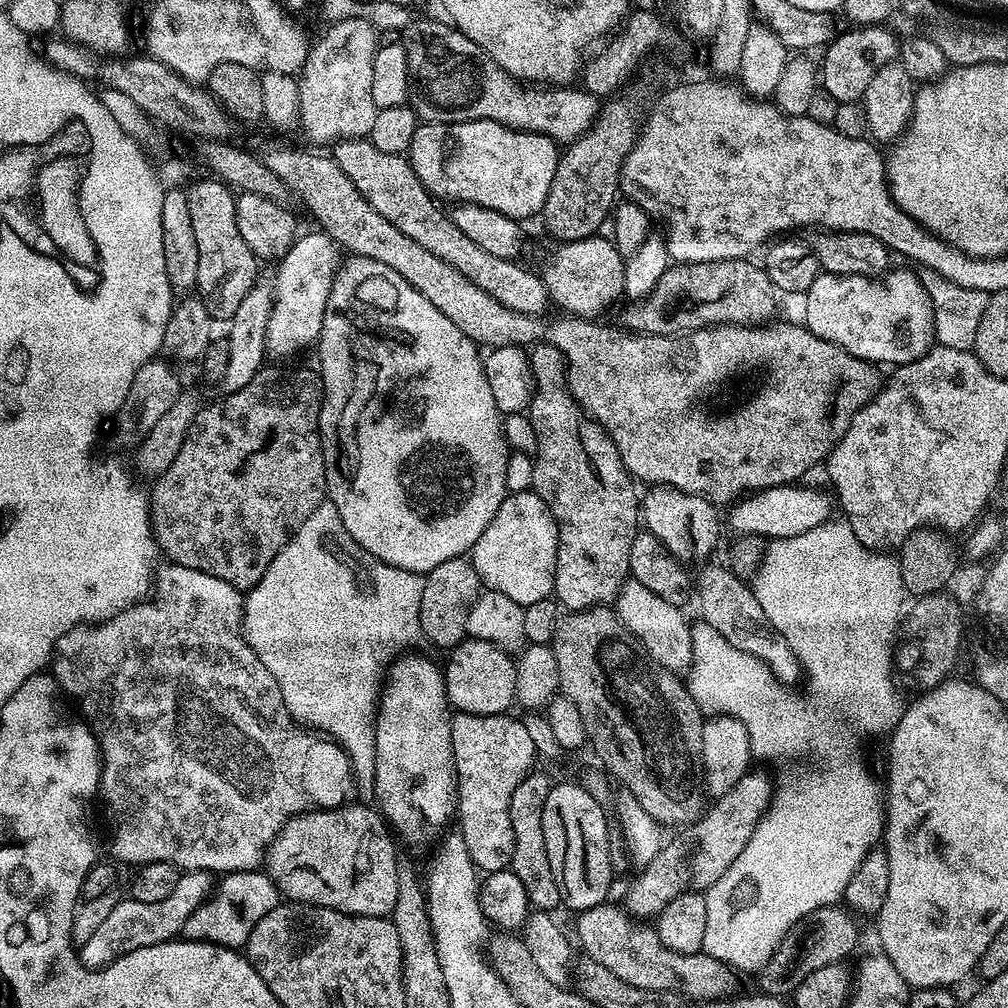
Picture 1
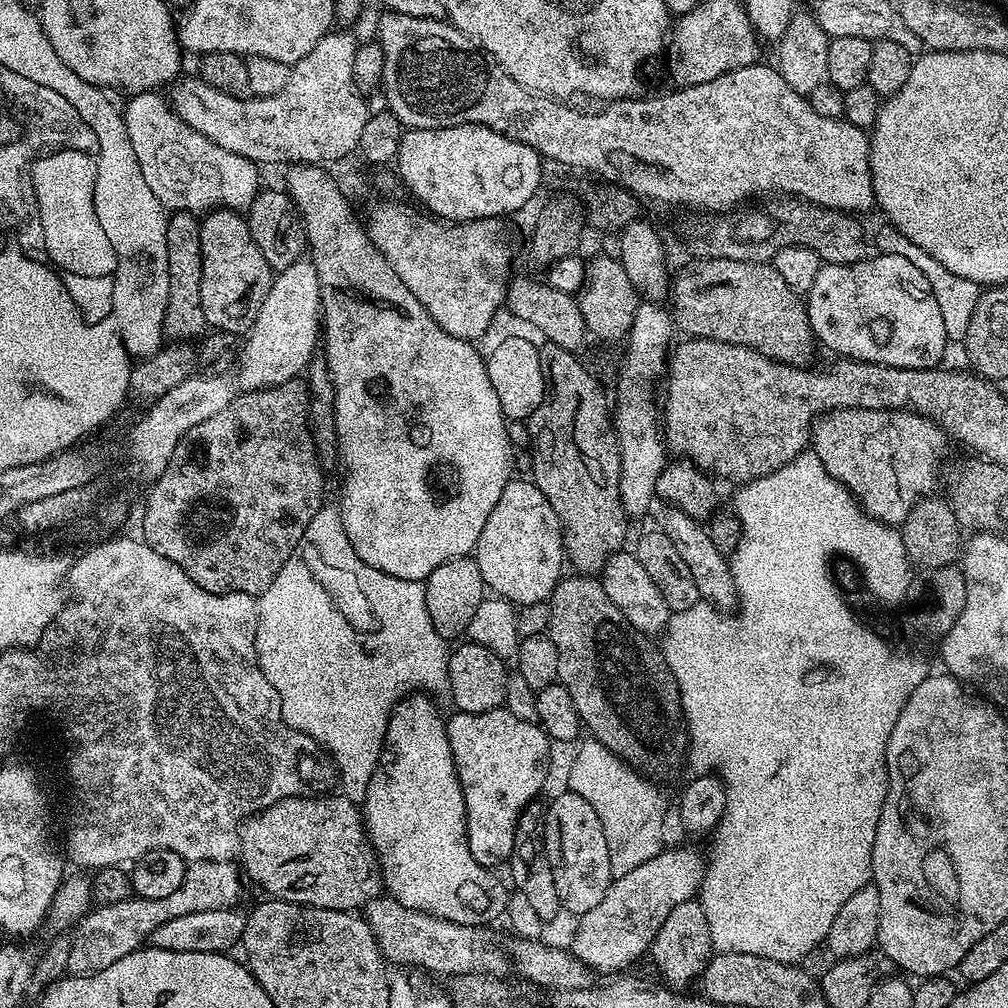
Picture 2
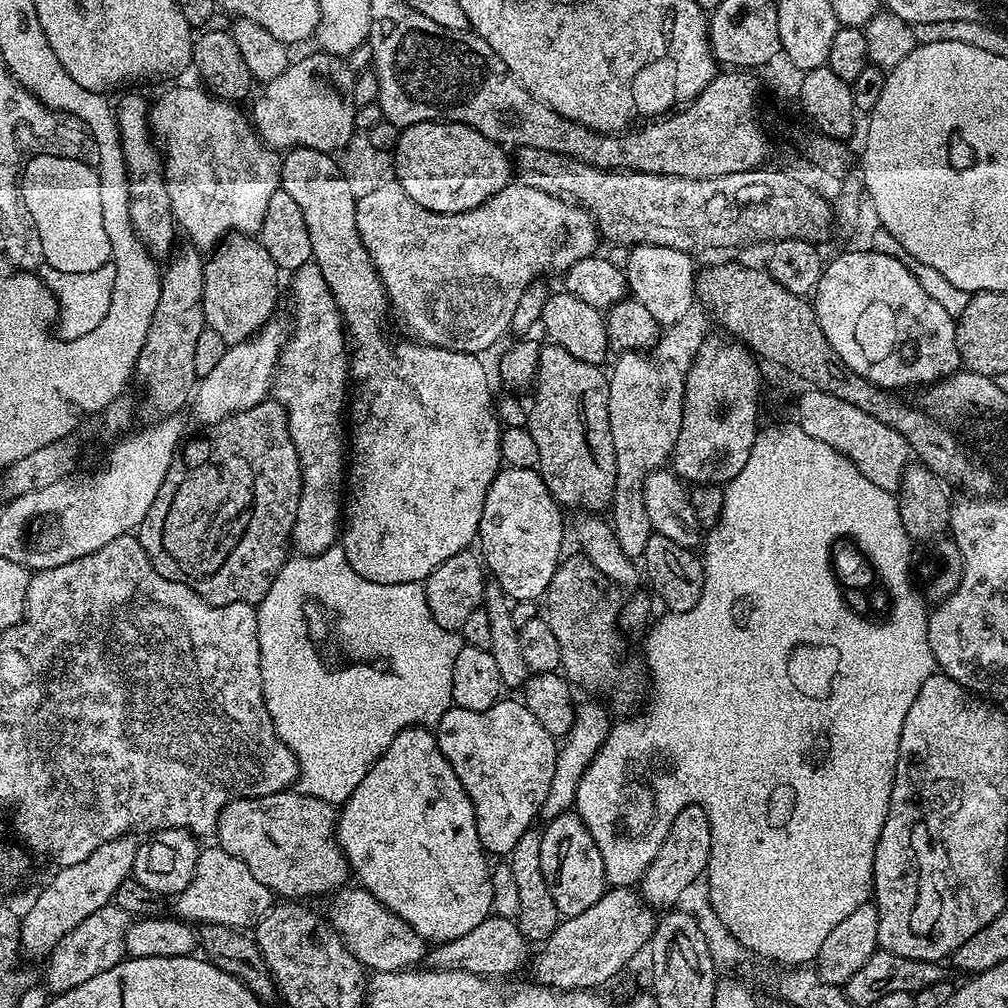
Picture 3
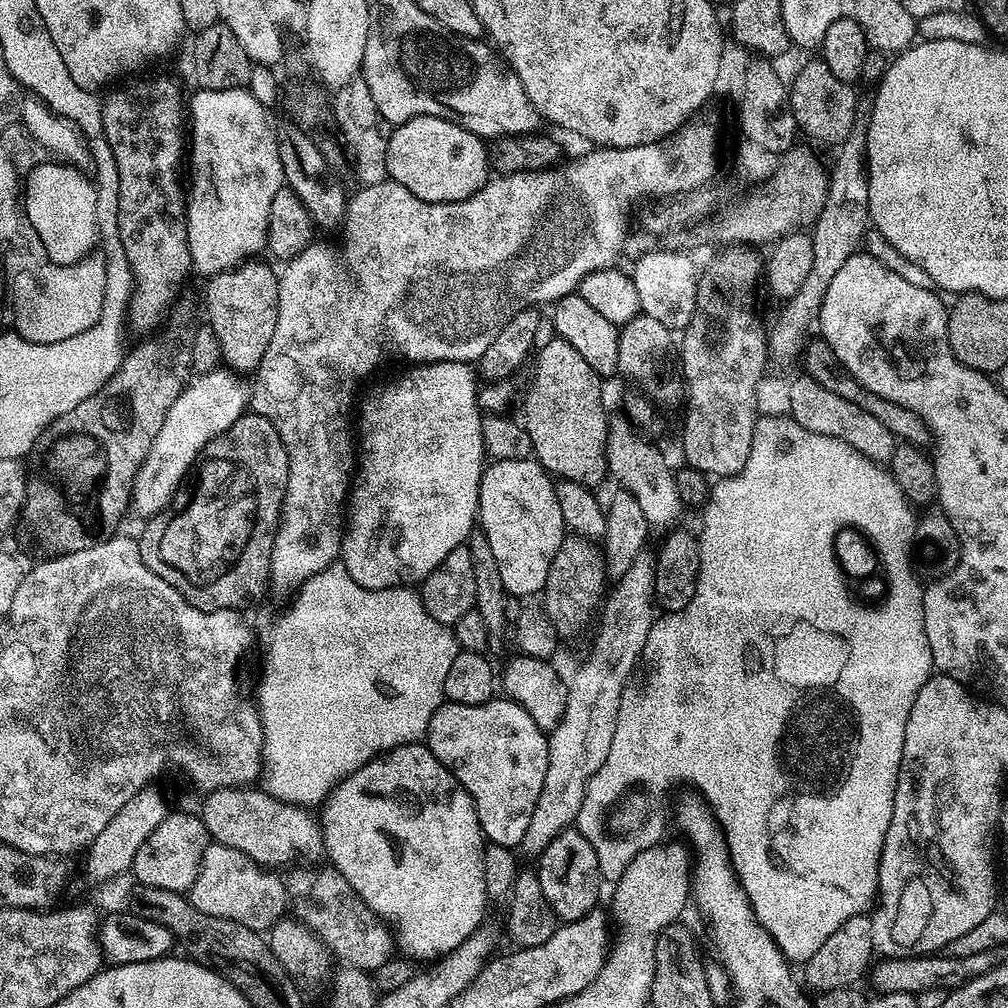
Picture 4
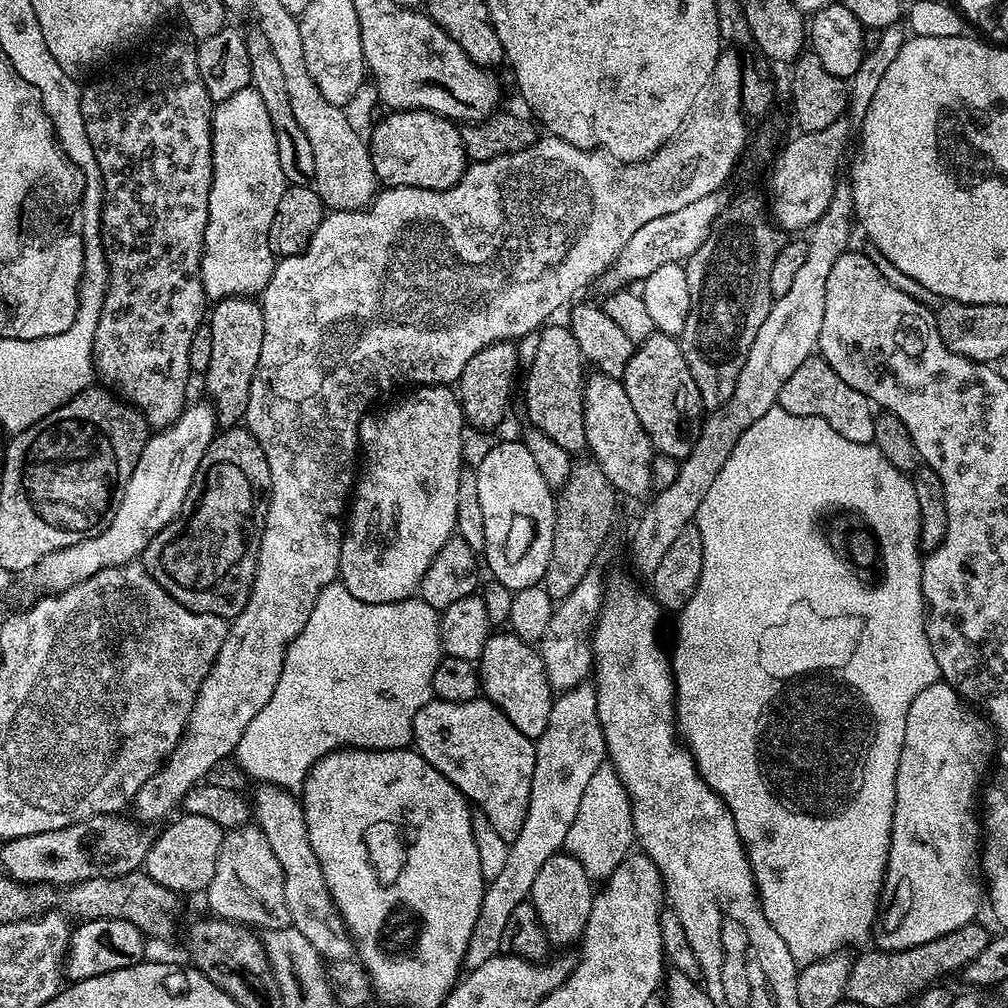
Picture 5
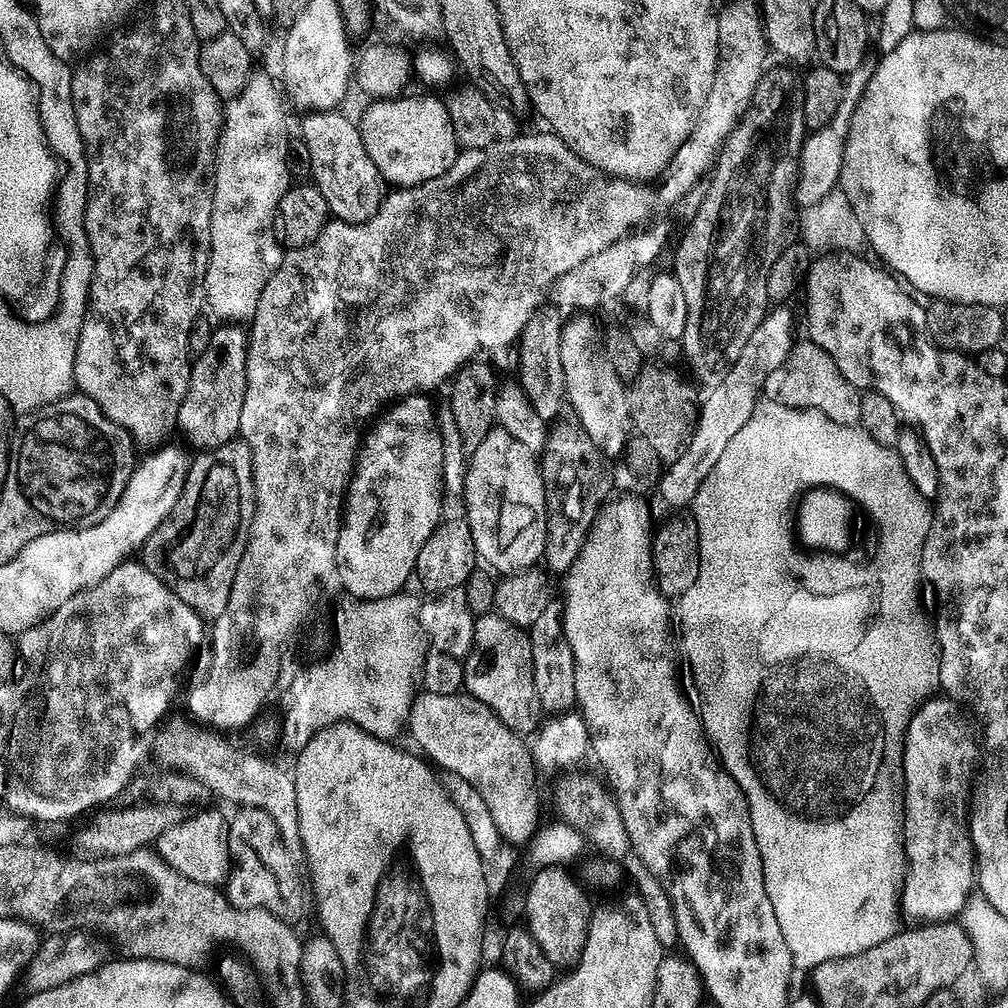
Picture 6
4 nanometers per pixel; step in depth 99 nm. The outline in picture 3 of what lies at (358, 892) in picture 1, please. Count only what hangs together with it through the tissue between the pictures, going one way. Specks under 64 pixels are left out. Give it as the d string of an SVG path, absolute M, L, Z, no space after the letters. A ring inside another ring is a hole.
M285 790L254 798L238 798L228 801L228 805L220 811L214 840L219 848L226 850L226 854L234 854L234 858L246 862L246 870L250 870L250 874L254 874L254 878L258 878L258 882L262 882L262 886L266 886L277 897L323 897L345 887L350 880L348 859L344 857L340 840L336 836L337 819L338 812L333 805L322 802L322 798L307 796L299 790Z

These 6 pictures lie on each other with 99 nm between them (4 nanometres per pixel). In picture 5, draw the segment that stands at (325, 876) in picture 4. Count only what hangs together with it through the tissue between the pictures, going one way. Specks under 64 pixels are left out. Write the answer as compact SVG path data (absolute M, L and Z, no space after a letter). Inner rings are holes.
M261 783L257 788L260 789L250 796L254 805L254 820L266 834L270 850L274 850L274 858L278 858L278 866L282 866L291 927L296 928L298 934L303 934L325 961L353 959L352 935L348 933L348 927L332 901L326 878L322 874L322 866L318 866L318 854L314 854L314 846L310 846L303 803L297 797L295 800L292 797L295 795L289 789L280 788L277 784Z

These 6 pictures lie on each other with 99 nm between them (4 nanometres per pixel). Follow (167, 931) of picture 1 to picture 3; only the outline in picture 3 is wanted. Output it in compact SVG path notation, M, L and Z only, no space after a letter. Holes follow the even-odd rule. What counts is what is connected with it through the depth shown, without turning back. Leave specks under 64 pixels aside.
M219 846L205 847L198 858L198 866L194 870L194 878L186 890L175 897L175 915L186 922L201 924L221 924L237 930L251 929L274 903L274 894L250 870L246 870L246 862L234 858L234 854L226 854ZM115 903L102 906L102 910L94 910L86 922L78 922L58 946L47 957L48 965L44 968L44 980L49 993L59 994L66 990L74 990L74 986L82 986L82 982L94 978L94 974L102 974L110 970L110 966L119 964L125 959L124 934L128 930L130 918Z

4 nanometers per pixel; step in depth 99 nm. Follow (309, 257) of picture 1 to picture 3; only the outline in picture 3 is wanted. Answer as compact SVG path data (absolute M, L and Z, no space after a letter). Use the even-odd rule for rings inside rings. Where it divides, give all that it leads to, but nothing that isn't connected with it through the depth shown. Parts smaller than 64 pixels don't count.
M273 318L268 321L268 325L261 332L257 332L249 340L229 346L226 354L222 354L222 359L218 361L218 366L214 366L214 370L210 370L210 374L199 377L194 389L190 409L192 408L193 414L201 420L201 425L218 424L227 416L233 416L236 412L246 410L250 406L258 406L263 400L269 399L272 378L276 374L276 363L280 360L280 351L283 350L289 335L289 325L285 321L283 324L280 318Z

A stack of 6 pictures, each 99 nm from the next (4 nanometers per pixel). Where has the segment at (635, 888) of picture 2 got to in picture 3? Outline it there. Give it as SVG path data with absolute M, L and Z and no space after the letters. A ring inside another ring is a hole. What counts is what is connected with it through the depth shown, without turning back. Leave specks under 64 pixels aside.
M609 887L590 906L590 910L582 910L582 914L561 919L560 925L550 934L550 938L543 941L540 953L535 953L530 969L535 981L544 987L556 991L580 991L590 988L593 990L603 987L604 982L618 975L640 951L649 947L652 935L656 929L657 913L653 907L644 900L639 891L631 887Z

